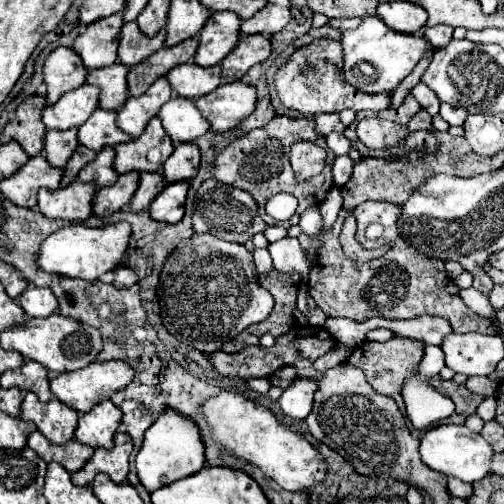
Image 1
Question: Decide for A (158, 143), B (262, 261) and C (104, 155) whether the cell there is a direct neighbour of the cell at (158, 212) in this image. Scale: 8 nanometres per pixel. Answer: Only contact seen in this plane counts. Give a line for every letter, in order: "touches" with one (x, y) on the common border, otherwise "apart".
A: apart
B: apart
C: apart

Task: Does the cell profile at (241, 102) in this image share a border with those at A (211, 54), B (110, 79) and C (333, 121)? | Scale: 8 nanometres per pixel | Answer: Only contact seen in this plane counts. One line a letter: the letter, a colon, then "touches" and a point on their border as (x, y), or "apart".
A: apart
B: apart
C: apart

